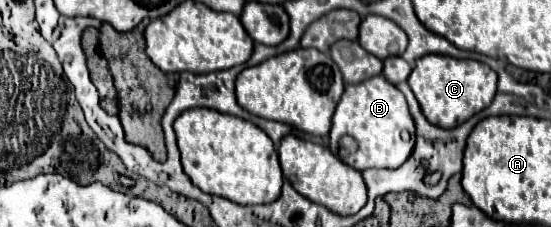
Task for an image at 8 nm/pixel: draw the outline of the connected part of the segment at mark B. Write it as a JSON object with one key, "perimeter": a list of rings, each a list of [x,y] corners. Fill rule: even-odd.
{"perimeter":[[[383,76],[365,80],[361,84],[345,86],[341,102],[333,114],[333,126],[329,132],[331,152],[355,170],[367,168],[399,168],[411,154],[415,144],[415,124],[407,108],[405,96]],[[349,136],[357,142],[357,150],[341,148],[341,140]]]}

